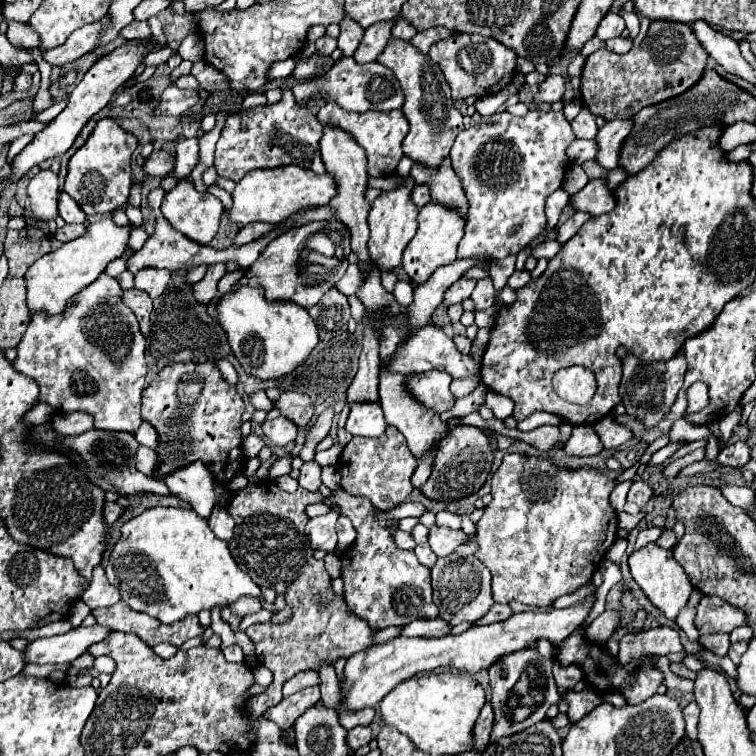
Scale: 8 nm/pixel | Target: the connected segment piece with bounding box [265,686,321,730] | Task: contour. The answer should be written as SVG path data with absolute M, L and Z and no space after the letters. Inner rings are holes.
M309 686L293 696L283 698L277 706L271 706L265 710L265 718L275 722L281 730L293 726L293 722L311 706L315 706L319 702L319 688L317 686Z

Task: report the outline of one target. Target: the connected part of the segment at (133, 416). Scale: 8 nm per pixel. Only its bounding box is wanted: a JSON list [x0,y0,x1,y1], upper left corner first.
[11,272,145,432]

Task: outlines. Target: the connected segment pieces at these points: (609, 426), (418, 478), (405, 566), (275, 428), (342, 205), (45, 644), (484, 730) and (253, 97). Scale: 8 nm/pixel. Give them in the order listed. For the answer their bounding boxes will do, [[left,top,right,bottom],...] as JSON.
[[593,416,631,448],[413,464,431,488],[325,490,439,628],[261,416,297,446],[319,128,371,264],[23,624,109,664],[473,702,493,752],[239,94,267,112]]

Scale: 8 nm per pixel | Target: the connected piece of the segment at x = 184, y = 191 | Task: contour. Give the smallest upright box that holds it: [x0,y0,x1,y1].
[161,180,221,244]

